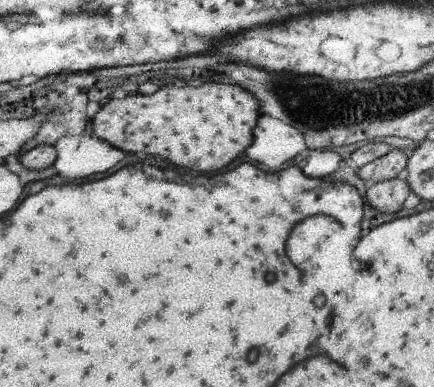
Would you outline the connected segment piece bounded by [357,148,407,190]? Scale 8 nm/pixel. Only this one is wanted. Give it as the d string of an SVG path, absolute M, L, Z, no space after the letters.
M393 148L385 156L365 164L363 168L357 168L357 176L361 178L363 188L369 190L375 182L397 178L397 174L403 168L407 168L407 154L403 150L399 150L399 148Z

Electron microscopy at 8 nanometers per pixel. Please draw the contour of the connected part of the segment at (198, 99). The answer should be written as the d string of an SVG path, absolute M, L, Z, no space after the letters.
M201 84L201 86L165 86L151 96L127 96L119 100L109 100L101 106L93 118L89 118L89 134L107 142L109 146L129 152L129 154L149 154L161 156L175 166L197 170L197 172L217 172L239 156L251 142L251 128L257 118L257 104L245 90L231 84Z

